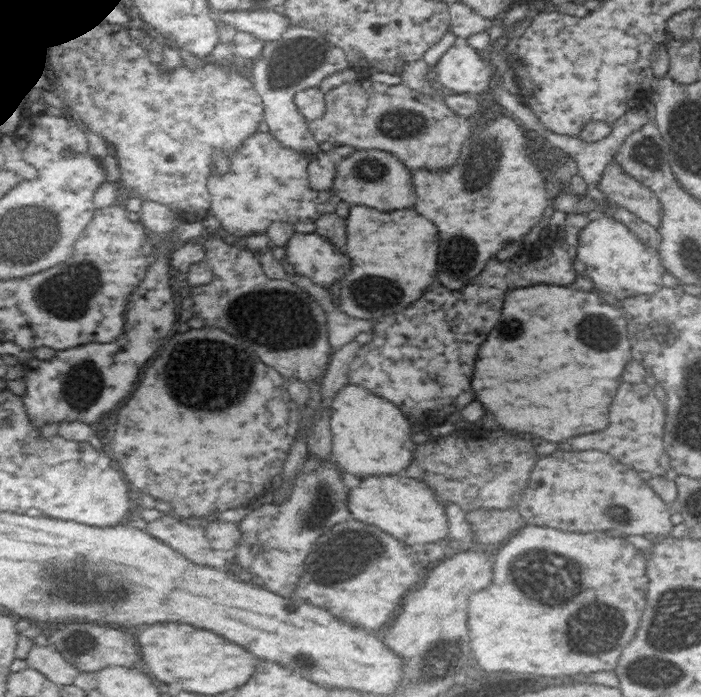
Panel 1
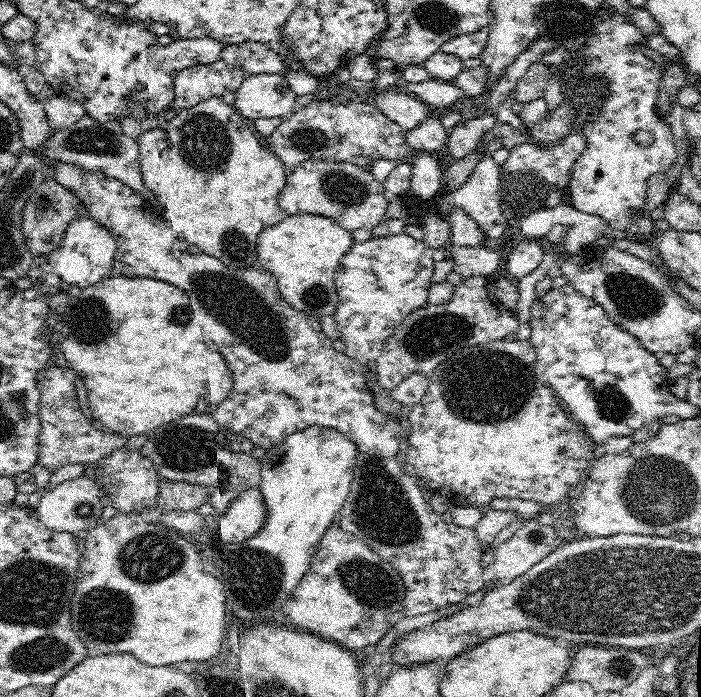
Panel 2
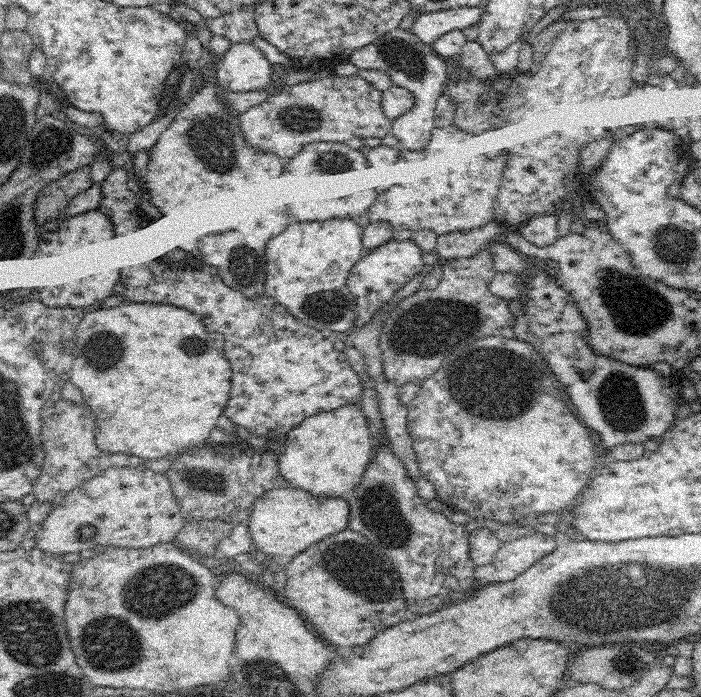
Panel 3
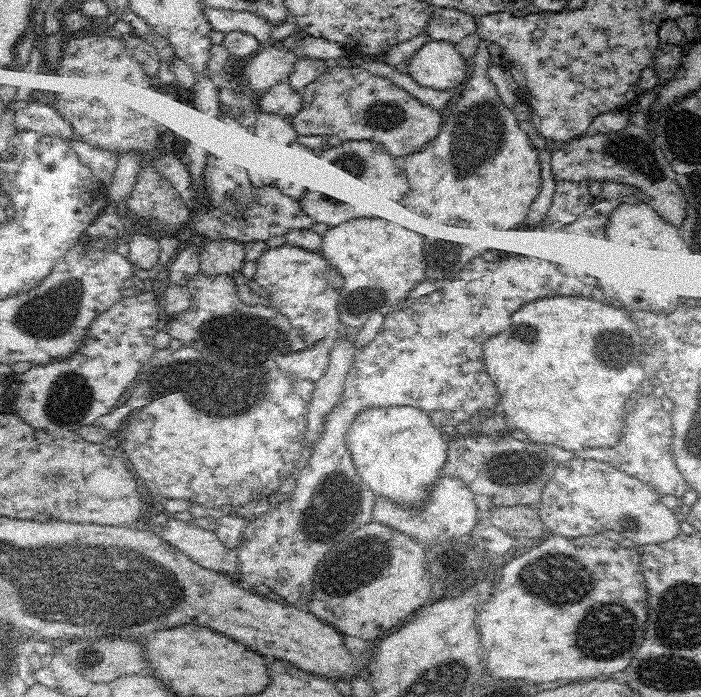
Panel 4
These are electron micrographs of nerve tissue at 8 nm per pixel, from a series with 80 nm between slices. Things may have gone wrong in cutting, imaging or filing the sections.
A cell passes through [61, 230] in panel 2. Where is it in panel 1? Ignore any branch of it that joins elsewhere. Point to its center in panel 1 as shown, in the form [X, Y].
[624, 190]

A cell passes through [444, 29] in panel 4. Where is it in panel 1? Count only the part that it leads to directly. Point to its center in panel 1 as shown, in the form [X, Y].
[464, 23]

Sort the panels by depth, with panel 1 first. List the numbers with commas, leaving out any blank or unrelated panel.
1, 3, 4, 2

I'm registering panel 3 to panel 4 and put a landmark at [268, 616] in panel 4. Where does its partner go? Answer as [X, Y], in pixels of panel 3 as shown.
[449, 628]

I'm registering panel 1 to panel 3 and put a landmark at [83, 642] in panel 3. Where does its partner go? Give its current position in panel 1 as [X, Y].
[621, 626]

